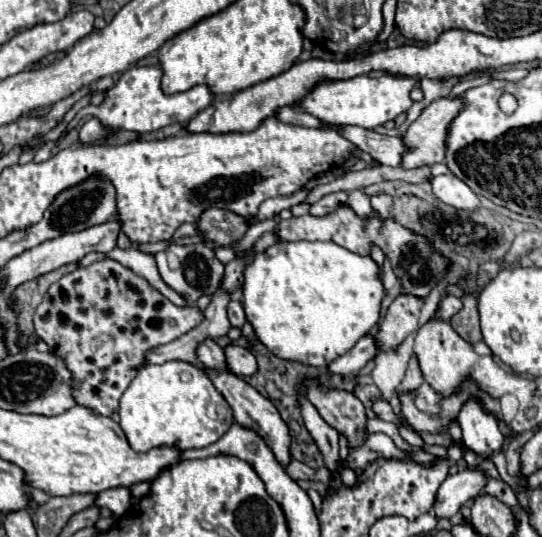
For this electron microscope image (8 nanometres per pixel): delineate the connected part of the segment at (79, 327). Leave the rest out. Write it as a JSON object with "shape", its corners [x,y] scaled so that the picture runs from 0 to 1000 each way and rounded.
{"shape":[[[199,480],[188,488],[173,488],[159,499],[144,499],[96,529],[74,570],[63,577],[63,618],[92,644],[92,655],[111,663],[122,674],[125,689],[133,689],[140,749],[170,760],[177,771],[207,775],[207,767],[218,760],[225,730],[251,700],[251,682],[266,670],[266,659],[277,648],[332,629],[373,596],[376,585],[365,570],[321,570],[266,518],[251,514],[244,503]]]}

